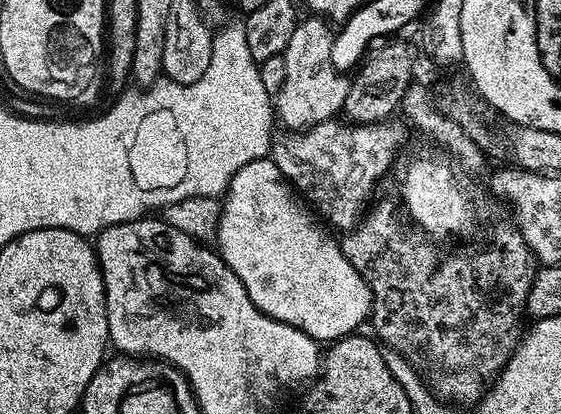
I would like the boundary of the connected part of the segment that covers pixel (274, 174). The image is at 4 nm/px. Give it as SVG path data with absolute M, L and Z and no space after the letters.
M266 158L247 162L247 166L231 178L229 189L223 193L221 222L217 227L215 244L223 262L239 274L247 294L251 294L251 302L260 312L272 320L303 330L313 340L332 342L356 333L360 329L357 327L370 319L373 295L355 266L347 262L340 243L325 236L321 227L322 221L285 179L277 163L272 158Z

